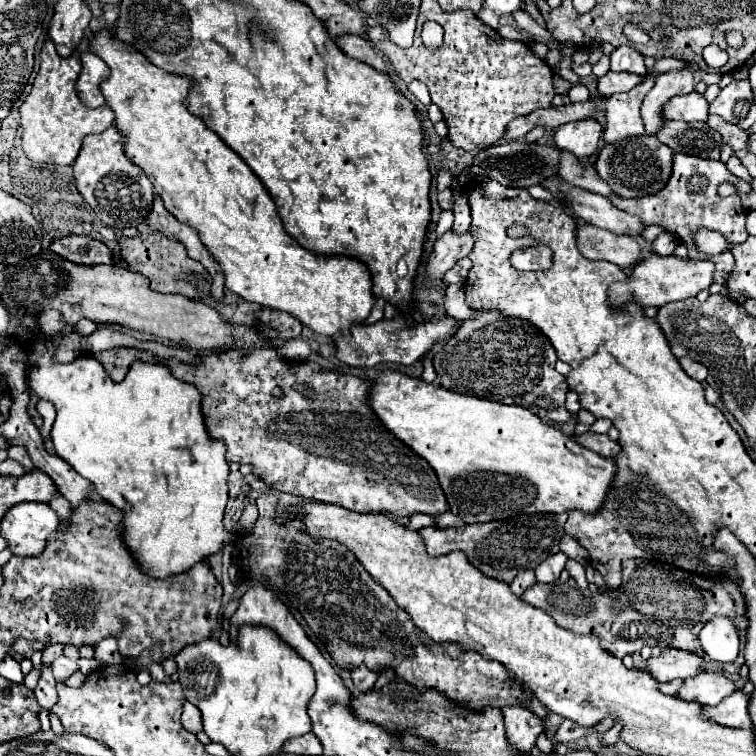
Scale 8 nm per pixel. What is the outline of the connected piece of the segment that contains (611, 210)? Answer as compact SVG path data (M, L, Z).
M550 177L542 185L548 187L550 191L564 193L570 199L574 215L600 229L608 229L616 235L628 235L628 237L642 237L642 233L646 229L646 225L642 225L642 221L638 221L638 217L616 209L602 195L570 187L558 177Z

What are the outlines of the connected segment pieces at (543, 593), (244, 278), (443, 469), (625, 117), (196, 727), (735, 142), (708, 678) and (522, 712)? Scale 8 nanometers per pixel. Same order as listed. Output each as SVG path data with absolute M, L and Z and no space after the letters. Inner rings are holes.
M628 559L622 563L622 587L608 589L604 593L582 591L574 579L566 583L536 583L524 591L522 599L532 607L546 611L560 627L586 635L594 633L600 637L602 647L614 653L616 657L624 657L628 653L626 641L638 639L638 631L646 631L644 635L652 643L666 643L668 647L688 649L704 657L698 633L706 621L716 615L734 619L744 617L740 613L740 605L744 601L740 587L730 577L706 577L698 573L686 573L684 569L666 571L662 567L638 565L640 559Z
M112 31L96 33L92 39L92 51L100 55L112 71L110 77L102 81L100 89L108 107L116 113L116 127L126 135L126 157L144 169L154 185L154 191L164 201L164 207L174 213L176 219L188 223L200 233L202 243L208 247L226 275L226 287L242 299L258 303L260 307L290 313L318 335L350 335L352 325L364 323L376 301L368 267L354 257L312 253L304 249L294 237L290 237L282 225L270 193L264 189L260 179L214 131L204 125L200 117L188 113L184 107L190 79L172 75L152 65L144 55L136 53L130 45L124 45L112 35Z
M398 371L380 373L370 391L370 407L398 439L434 467L450 511L464 523L506 519L518 513L566 513L574 509L596 513L606 503L606 493L614 483L614 459L578 445L560 429L534 415L528 407L502 405L474 395L458 395Z
M646 75L646 79L636 85L628 93L614 93L604 101L606 107L606 129L604 143L616 143L630 137L644 135L644 123L640 117L640 105L646 93L652 89L654 79Z
M184 703L184 713L182 713L182 725L192 731L192 733L198 733L202 731L202 713L196 705L190 705L190 703Z
M710 115L708 119L708 125L716 131L722 133L722 139L732 147L732 151L740 151L740 149L748 149L748 141L750 141L750 131L738 127L738 125L732 125L732 123L726 123L722 121L720 117L716 115Z
M706 671L698 677L690 677L684 681L684 687L676 693L686 701L698 701L702 705L718 705L730 693L736 691L736 683L728 679L724 673Z
M520 705L502 707L502 715L506 721L506 737L510 745L514 745L514 749L526 749L526 753L530 753L536 737L544 731L542 721L532 711Z

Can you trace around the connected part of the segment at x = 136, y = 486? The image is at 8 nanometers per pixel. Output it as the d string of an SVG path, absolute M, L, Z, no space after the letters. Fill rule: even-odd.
M36 337L28 349L28 369L26 369L26 385L32 393L38 395L38 399L46 399L50 403L54 403L56 407L56 421L52 427L52 441L54 441L54 449L56 455L62 457L66 463L70 463L82 477L86 477L88 481L92 481L94 489L98 491L98 495L102 495L104 501L108 501L110 505L118 507L124 511L124 521L122 521L122 533L124 533L124 541L128 545L128 549L132 551L134 559L138 561L138 565L142 567L144 573L150 573L152 577L170 577L170 575L178 575L188 571L194 563L206 559L208 555L216 553L218 549L222 549L224 543L230 541L230 533L224 529L222 517L224 517L224 507L228 501L228 475L230 475L230 467L226 461L226 447L222 445L222 441L214 441L214 437L210 437L210 433L206 433L206 425L204 425L204 417L202 417L202 393L198 393L196 385L188 385L186 381L178 381L174 377L174 373L170 373L170 367L164 363L142 363L142 361L134 361L134 365L130 367L128 375L124 377L124 381L116 383L110 379L110 375L106 373L106 369L102 369L102 363L92 357L92 355L82 355L78 359L74 359L72 363L56 363L54 361L54 351L48 349L50 339L44 337Z

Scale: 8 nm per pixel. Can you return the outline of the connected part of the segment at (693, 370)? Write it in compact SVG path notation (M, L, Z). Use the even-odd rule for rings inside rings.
M680 357L678 361L680 361L682 369L684 369L692 379L696 379L696 381L702 383L702 381L708 377L708 367L704 367L700 361L694 361L692 357Z

